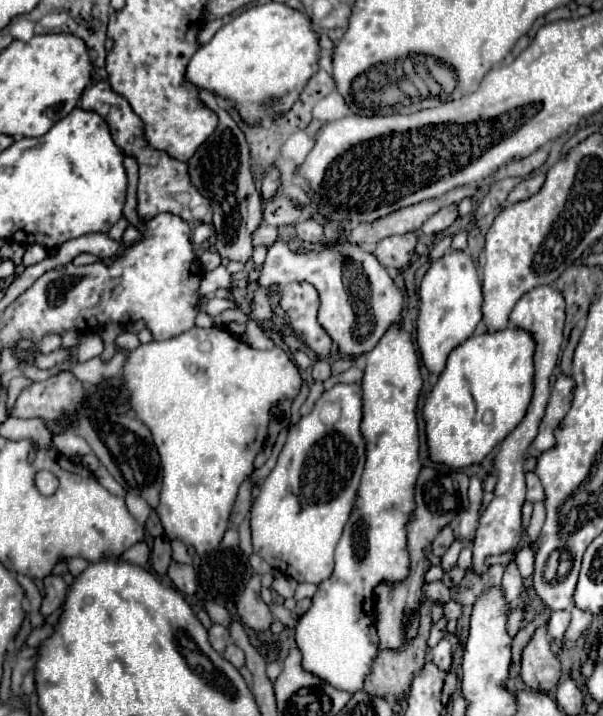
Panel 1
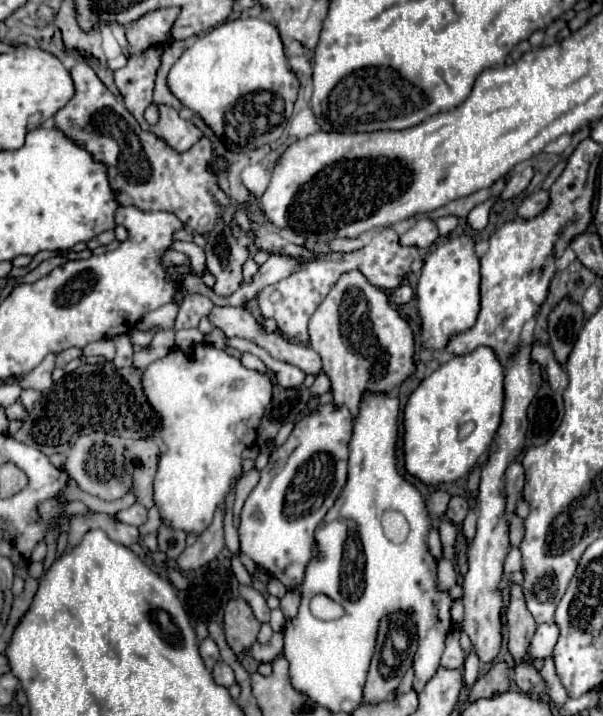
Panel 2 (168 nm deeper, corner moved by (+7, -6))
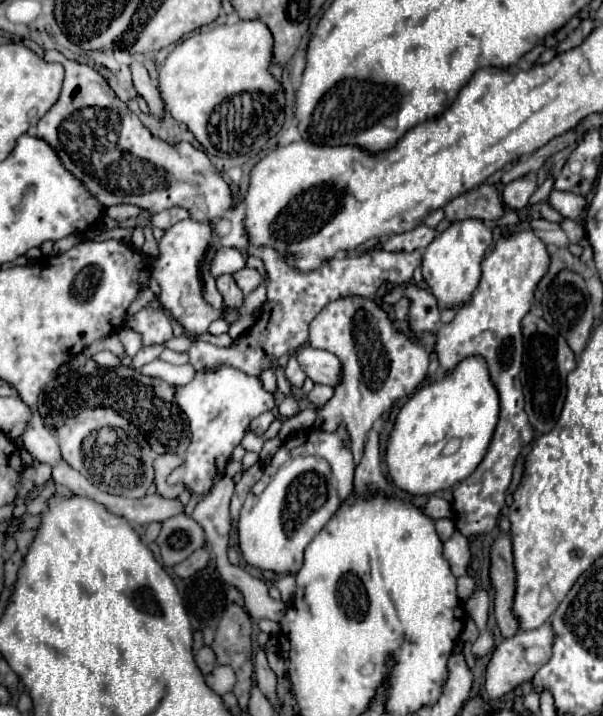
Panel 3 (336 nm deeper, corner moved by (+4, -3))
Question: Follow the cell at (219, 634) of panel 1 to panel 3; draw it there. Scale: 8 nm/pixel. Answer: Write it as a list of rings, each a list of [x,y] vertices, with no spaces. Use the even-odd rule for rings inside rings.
[[[201,647],[201,649],[197,651],[197,655],[195,655],[195,661],[197,661],[197,665],[201,667],[201,671],[203,671],[205,675],[209,675],[209,673],[213,671],[213,667],[217,665],[217,661],[215,661],[215,651],[213,651],[211,647]]]

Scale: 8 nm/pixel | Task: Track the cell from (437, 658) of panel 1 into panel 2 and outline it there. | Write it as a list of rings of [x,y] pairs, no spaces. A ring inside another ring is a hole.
[[[458,630],[450,632],[450,636],[446,638],[446,650],[444,650],[444,654],[442,654],[442,666],[444,666],[444,668],[460,668],[460,666],[464,666],[466,654],[464,654],[464,650],[460,648],[458,638],[460,638],[460,632],[458,632]]]

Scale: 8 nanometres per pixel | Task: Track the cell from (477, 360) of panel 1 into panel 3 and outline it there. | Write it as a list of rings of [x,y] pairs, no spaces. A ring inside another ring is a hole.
[[[477,355],[463,359],[443,379],[427,383],[419,391],[415,391],[411,399],[401,407],[387,443],[385,457],[391,479],[395,481],[397,487],[411,495],[431,495],[435,491],[453,487],[455,483],[469,477],[469,473],[473,473],[473,469],[477,469],[477,465],[481,463],[481,457],[485,457],[497,425],[497,417],[499,417],[497,387],[489,377],[489,367],[485,365],[485,359]]]

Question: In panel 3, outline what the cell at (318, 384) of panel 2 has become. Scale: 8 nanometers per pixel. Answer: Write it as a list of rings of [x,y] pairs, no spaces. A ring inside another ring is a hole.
[[[315,385],[313,391],[307,395],[309,401],[317,407],[323,407],[331,397],[333,397],[333,387],[331,385]]]

